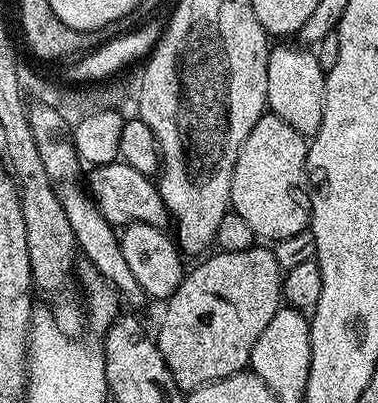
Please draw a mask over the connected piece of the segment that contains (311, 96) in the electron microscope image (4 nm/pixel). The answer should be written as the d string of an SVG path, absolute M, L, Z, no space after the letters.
M302 45L277 47L268 57L268 93L266 106L269 114L280 117L296 133L303 137L313 137L320 129L326 104L326 72L320 69L318 56L313 50Z

